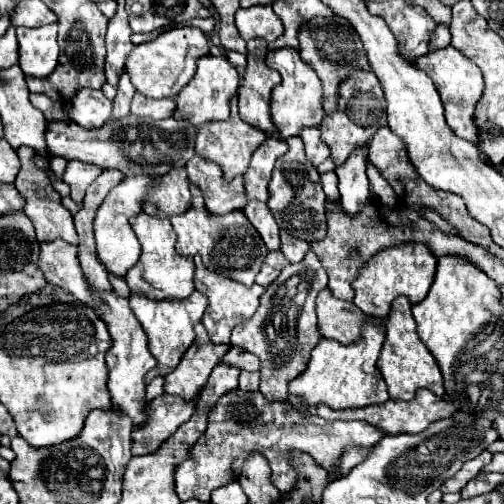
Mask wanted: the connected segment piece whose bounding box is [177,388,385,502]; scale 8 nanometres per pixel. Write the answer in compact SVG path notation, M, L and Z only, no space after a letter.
M237 388L225 394L219 406L213 406L205 434L191 450L191 458L177 468L177 494L181 500L197 498L209 502L209 496L215 488L225 486L241 476L243 462L253 450L261 452L269 460L271 482L281 492L287 492L297 482L297 468L291 466L289 454L293 448L309 452L327 472L339 475L338 467L345 448L371 448L383 436L383 430L361 420L329 422L325 418L317 418L315 414L303 416L283 402L271 404L261 392L243 392Z

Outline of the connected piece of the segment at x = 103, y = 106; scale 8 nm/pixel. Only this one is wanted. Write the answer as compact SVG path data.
M81 90L71 102L69 120L83 128L101 128L111 120L111 102L101 90Z

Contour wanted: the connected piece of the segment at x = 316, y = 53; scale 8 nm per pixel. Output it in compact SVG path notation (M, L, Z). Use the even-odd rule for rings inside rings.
M311 18L299 28L299 42L301 42L301 60L309 62L309 66L315 70L323 84L323 92L329 96L337 96L337 86L355 70L363 68L369 70L369 64L365 62L365 50L361 46L361 40L357 38L357 32L345 22L345 18Z

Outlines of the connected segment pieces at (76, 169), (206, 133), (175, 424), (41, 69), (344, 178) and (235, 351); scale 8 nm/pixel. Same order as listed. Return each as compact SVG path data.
M69 160L69 162L67 162L67 168L65 168L65 174L63 174L63 180L71 186L71 198L73 198L75 202L81 202L81 198L85 196L87 186L89 186L101 172L103 172L103 170L101 170L99 166Z
M237 95L230 101L230 119L225 122L207 122L205 126L199 128L197 132L197 144L195 152L203 158L209 158L217 162L225 174L225 180L233 180L239 174L245 174L251 154L257 150L257 146L267 138L267 134L255 126L249 126L247 122L241 122L238 111Z
M161 394L147 406L147 424L141 430L133 430L133 456L153 454L159 446L175 434L195 412L195 400L185 402L181 396Z
M53 23L33 30L17 30L19 66L23 74L45 78L58 64L58 24Z
M365 144L357 146L357 150L351 152L349 160L335 168L335 174L339 176L339 192L341 192L341 206L349 216L355 216L365 202L369 202L369 182L367 182L367 152Z
M233 346L221 362L229 364L229 366L235 366L239 370L247 370L247 372L257 372L259 370L259 360L255 358L255 354L249 354L247 350L243 350L239 346Z

